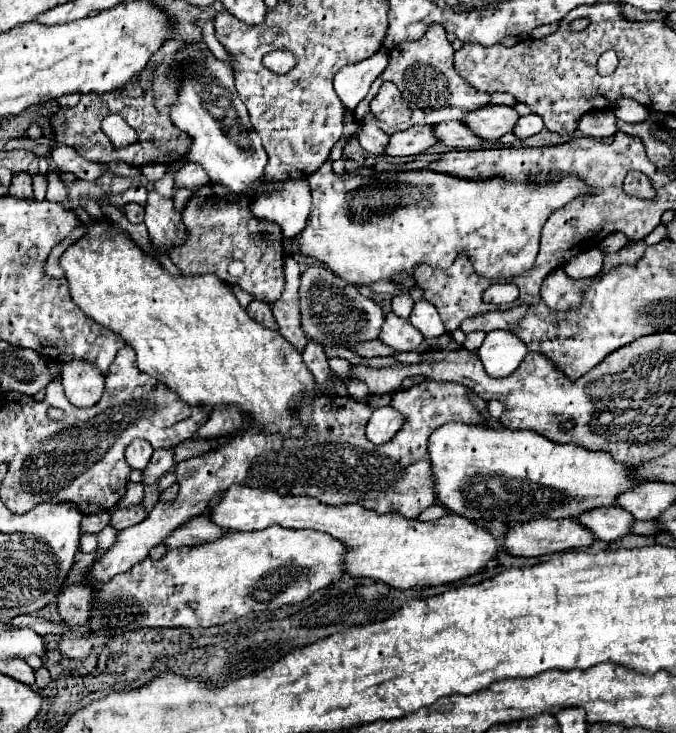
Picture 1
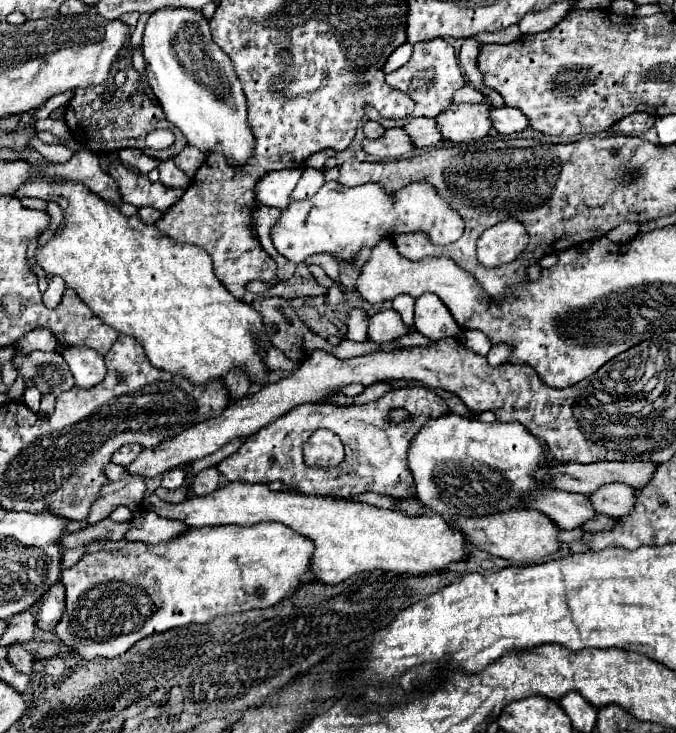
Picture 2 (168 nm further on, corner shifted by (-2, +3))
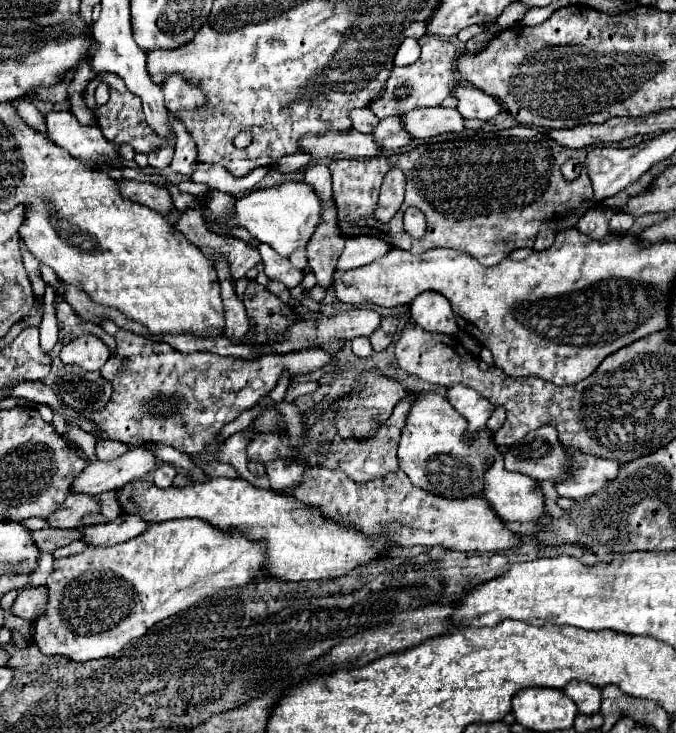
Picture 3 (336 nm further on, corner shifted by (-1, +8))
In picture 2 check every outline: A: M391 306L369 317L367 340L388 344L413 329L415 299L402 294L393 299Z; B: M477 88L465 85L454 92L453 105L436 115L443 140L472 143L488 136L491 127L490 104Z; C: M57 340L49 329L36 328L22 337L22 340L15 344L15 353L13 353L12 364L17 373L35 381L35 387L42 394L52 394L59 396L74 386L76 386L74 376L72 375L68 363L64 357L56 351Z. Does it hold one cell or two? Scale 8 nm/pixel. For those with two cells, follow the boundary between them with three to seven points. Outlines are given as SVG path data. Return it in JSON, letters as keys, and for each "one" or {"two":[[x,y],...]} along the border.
{"A":{"two":[[394,307],[401,321],[411,329]]},"B":{"two":[[483,103],[468,103],[453,104]]},"C":{"two":[[55,350],[35,350],[28,353],[16,351]]}}

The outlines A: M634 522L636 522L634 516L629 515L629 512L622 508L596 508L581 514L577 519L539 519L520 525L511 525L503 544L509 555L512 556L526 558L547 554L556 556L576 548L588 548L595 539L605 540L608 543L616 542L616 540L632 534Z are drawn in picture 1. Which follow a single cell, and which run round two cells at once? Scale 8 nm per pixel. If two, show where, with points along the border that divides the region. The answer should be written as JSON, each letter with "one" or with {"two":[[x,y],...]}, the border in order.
{"A":{"two":[[577,518],[586,528],[595,538]]}}

